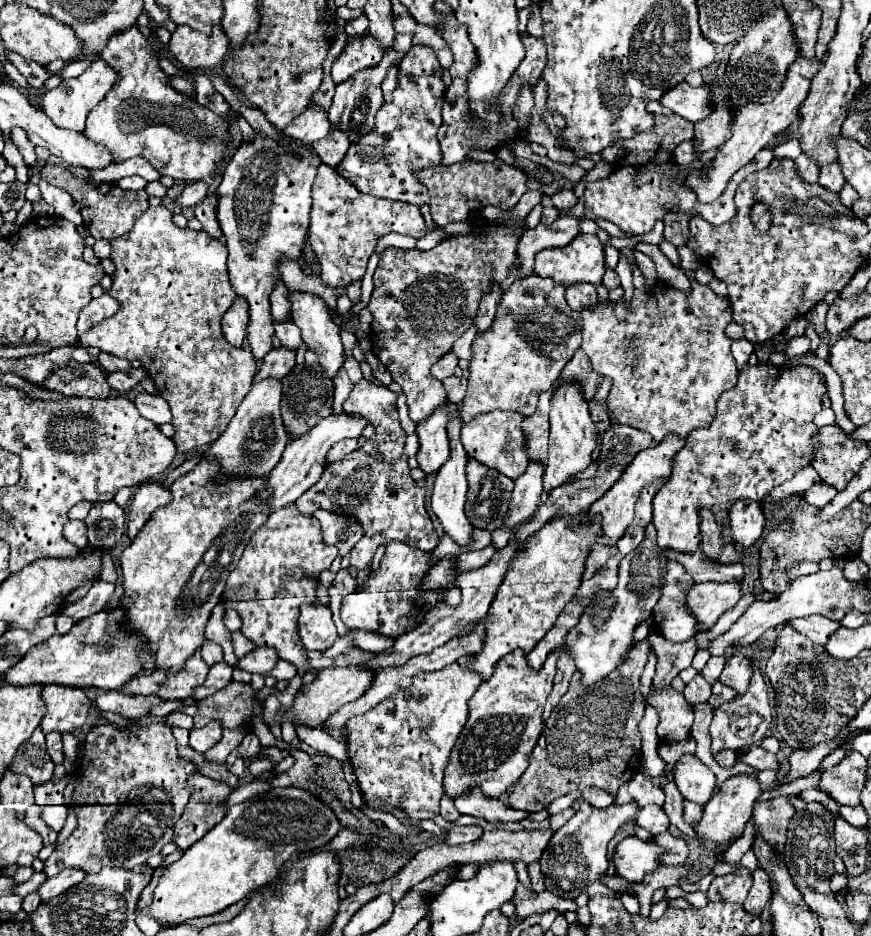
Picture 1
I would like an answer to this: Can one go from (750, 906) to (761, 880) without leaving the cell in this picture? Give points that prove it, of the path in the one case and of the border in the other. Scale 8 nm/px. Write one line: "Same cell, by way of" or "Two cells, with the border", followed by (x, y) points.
Same cell, by way of (762, 899)

